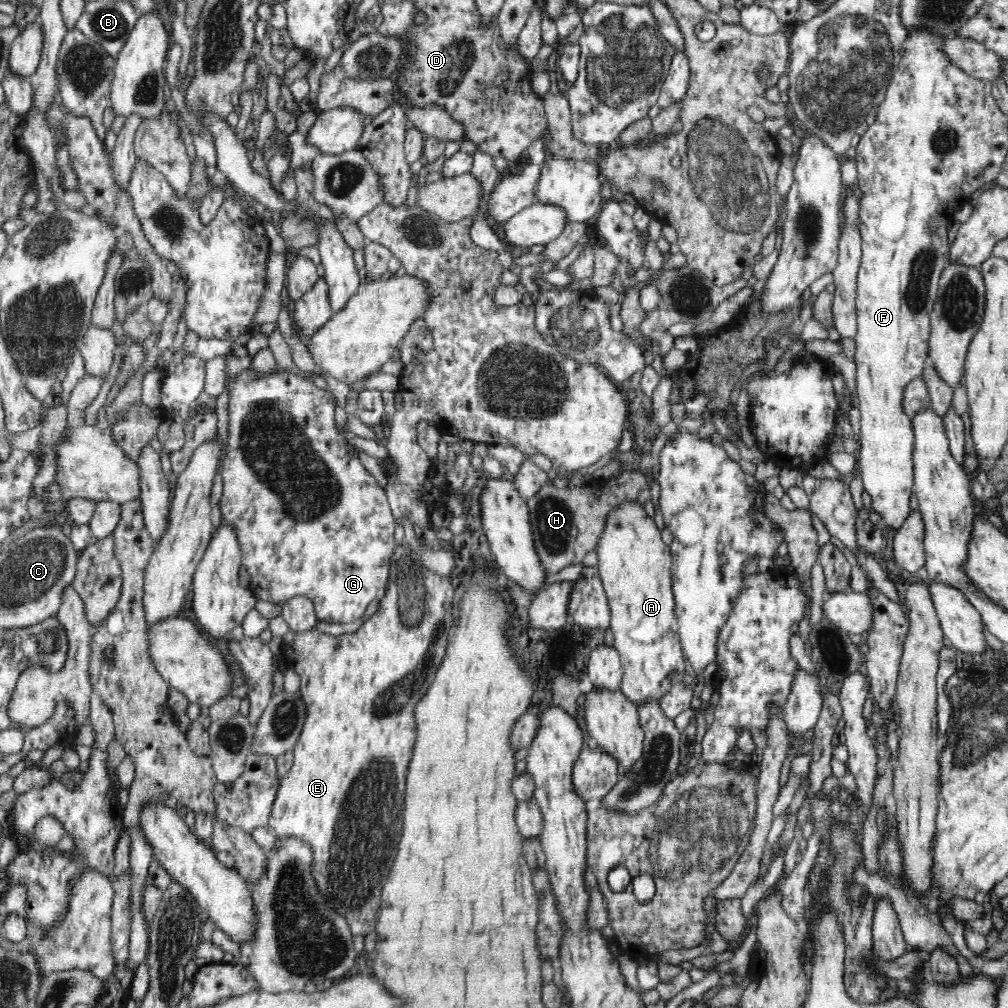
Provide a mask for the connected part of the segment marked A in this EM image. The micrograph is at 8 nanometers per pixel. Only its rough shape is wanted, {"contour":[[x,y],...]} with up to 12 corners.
{"contour":[[639,502],[598,540],[598,570],[637,707],[686,670],[672,553]]}

